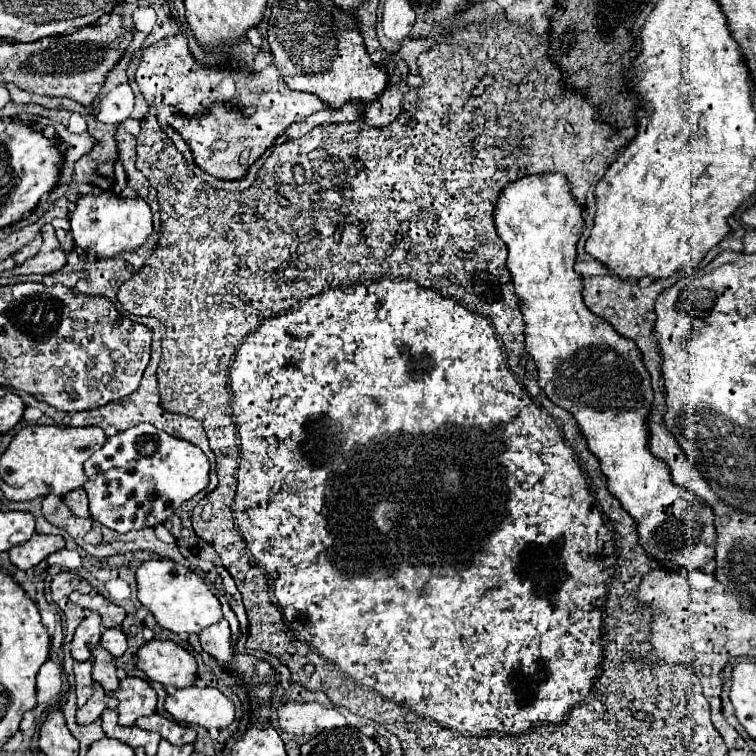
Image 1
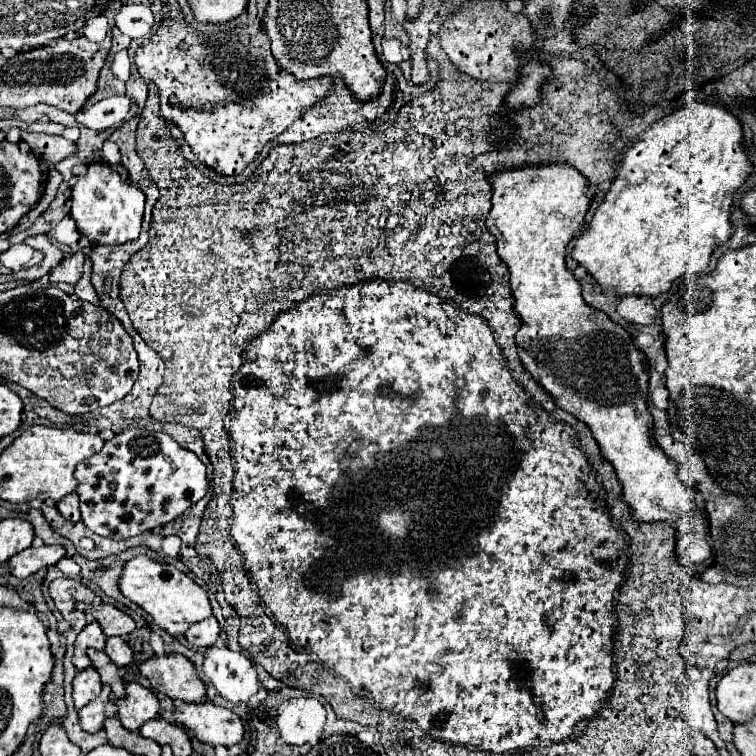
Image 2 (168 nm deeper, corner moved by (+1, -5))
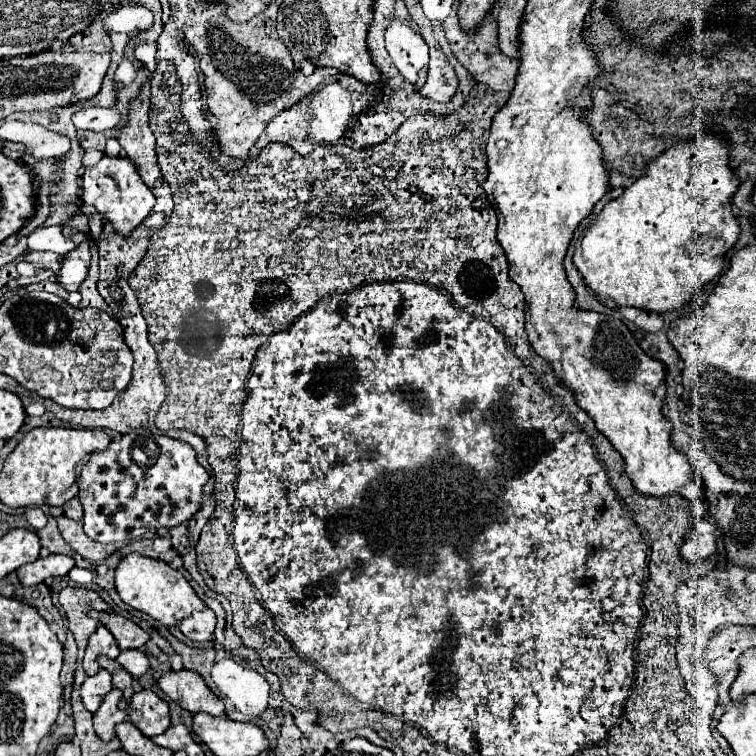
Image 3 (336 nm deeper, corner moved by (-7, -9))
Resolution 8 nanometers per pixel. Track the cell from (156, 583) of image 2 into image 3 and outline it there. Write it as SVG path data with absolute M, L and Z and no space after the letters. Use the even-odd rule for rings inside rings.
M128 553L126 557L120 559L120 563L116 565L114 583L116 583L116 591L120 599L126 605L158 619L166 627L178 625L192 611L202 611L202 607L206 609L206 605L198 599L192 585L184 579L180 571L172 569L168 563L160 559L150 559L140 553Z

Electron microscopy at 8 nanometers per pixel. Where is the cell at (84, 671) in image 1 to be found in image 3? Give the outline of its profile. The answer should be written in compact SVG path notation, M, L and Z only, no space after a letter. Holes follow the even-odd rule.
M100 669L96 675L92 677L86 677L84 685L82 685L82 701L84 701L84 707L90 711L90 713L96 713L102 699L110 693L112 689L112 677L106 669Z

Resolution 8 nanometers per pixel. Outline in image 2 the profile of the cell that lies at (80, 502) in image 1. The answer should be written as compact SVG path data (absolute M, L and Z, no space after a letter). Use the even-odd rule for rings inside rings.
M70 493L70 495L66 495L66 497L58 503L58 511L60 511L62 517L68 519L68 521L80 521L78 493Z

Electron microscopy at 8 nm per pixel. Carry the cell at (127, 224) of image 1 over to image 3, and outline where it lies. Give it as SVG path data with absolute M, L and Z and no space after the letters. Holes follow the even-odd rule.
M104 155L94 167L84 169L82 181L84 181L82 201L88 205L94 205L102 213L104 221L110 221L114 225L114 229L122 235L130 235L144 221L144 217L150 215L150 211L156 203L156 197L144 185L136 163L128 157Z

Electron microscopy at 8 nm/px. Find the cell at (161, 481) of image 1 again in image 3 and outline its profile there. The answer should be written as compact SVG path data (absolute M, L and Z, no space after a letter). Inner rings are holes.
M134 429L118 441L112 441L106 451L94 453L82 469L78 499L84 509L84 531L98 543L130 543L148 531L176 527L200 509L202 487L208 479L208 471L198 463L196 451L188 443L150 433L148 429Z

